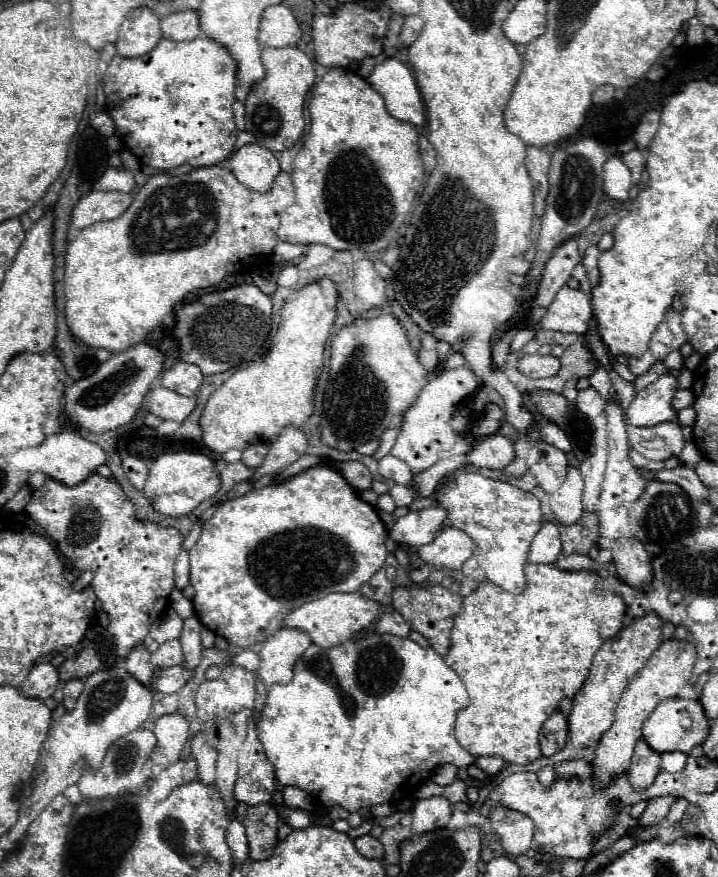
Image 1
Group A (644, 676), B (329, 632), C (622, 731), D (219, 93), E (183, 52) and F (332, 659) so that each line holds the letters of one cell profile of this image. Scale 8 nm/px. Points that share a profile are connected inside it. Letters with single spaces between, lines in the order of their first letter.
A C
B
D E
F

